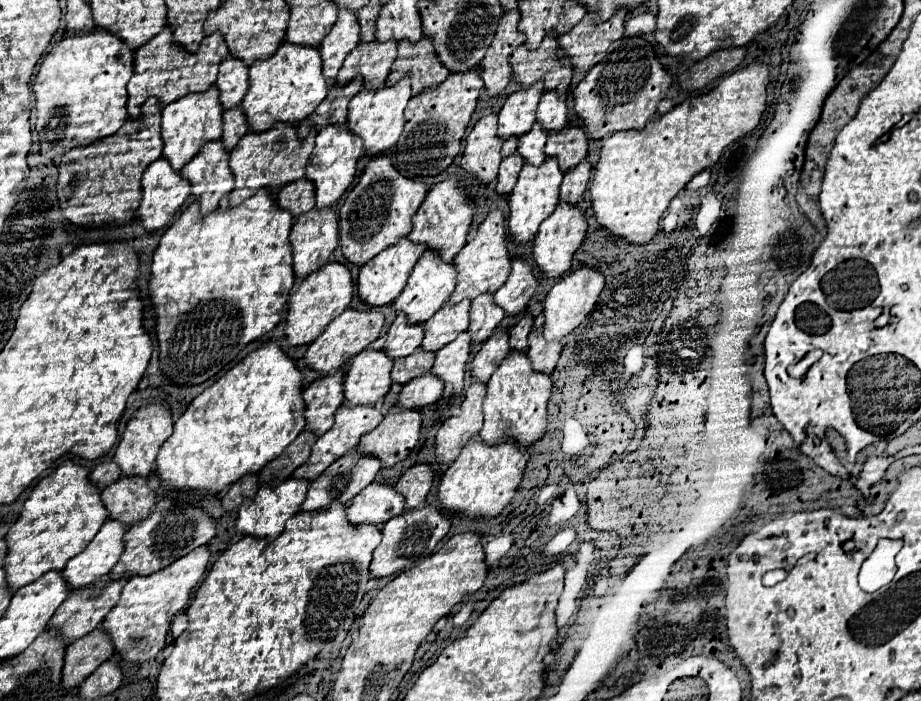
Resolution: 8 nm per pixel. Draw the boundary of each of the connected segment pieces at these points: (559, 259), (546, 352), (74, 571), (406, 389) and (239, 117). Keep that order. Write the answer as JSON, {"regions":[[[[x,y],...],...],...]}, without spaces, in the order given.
{"regions":[[[[560,200],[552,216],[548,216],[548,220],[540,224],[540,230],[534,238],[534,262],[542,270],[544,278],[562,276],[572,266],[572,256],[580,248],[582,240],[586,238],[586,228],[588,228],[588,220],[584,210],[578,208],[576,204],[568,204]]],[[[542,326],[534,328],[528,336],[530,340],[530,348],[528,348],[528,356],[532,360],[532,368],[538,370],[538,372],[548,372],[552,374],[558,358],[560,358],[560,352],[562,352],[562,342],[560,340],[554,340],[554,342],[548,342],[544,340],[542,336]]],[[[106,520],[94,540],[72,560],[68,560],[64,568],[64,578],[70,588],[82,588],[108,574],[116,560],[120,560],[120,552],[124,552],[124,532],[126,524],[116,520]]],[[[424,372],[424,376],[418,376],[416,380],[410,380],[402,386],[398,404],[402,408],[422,408],[434,404],[442,396],[442,390],[444,382],[436,374]]],[[[230,108],[224,112],[224,126],[222,126],[222,142],[226,150],[232,150],[240,136],[248,132],[248,120],[242,112],[242,108]]]]}

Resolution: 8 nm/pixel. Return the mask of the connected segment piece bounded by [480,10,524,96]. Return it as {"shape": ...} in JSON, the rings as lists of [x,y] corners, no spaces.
{"shape":[[[518,10],[504,12],[504,16],[498,22],[496,36],[494,36],[486,56],[480,62],[480,76],[482,76],[490,96],[502,94],[502,90],[510,82],[512,66],[510,66],[508,58],[514,52],[514,48],[524,44],[524,32],[518,30],[518,22],[520,22]]]}

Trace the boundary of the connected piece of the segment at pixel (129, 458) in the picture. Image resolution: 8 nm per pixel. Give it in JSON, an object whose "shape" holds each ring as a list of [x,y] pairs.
{"shape":[[[152,400],[134,412],[134,416],[126,424],[126,430],[124,430],[122,440],[114,454],[114,460],[122,468],[124,476],[134,476],[134,474],[148,476],[154,470],[156,454],[158,454],[160,446],[166,442],[166,438],[170,438],[172,424],[174,424],[174,420],[172,420],[170,408],[158,400]]]}

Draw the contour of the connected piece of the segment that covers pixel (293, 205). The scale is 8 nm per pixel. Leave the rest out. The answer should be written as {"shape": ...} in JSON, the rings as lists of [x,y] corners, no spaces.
{"shape":[[[296,180],[296,184],[286,184],[278,192],[278,206],[280,208],[290,208],[292,216],[298,216],[302,212],[308,212],[316,206],[314,202],[314,184],[304,180]]]}

